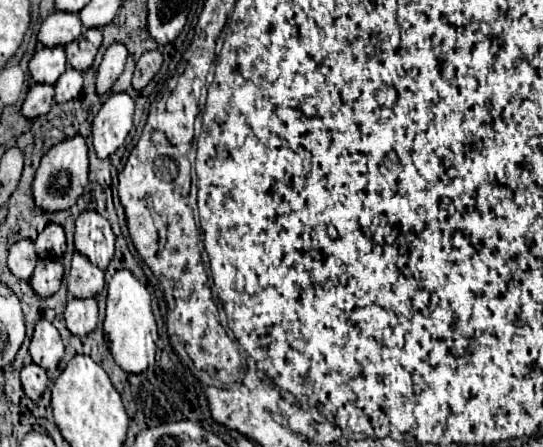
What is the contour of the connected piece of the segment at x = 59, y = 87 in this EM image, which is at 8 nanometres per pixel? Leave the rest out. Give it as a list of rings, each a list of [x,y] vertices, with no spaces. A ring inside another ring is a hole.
[[[67,68],[55,82],[55,102],[61,104],[77,98],[81,92],[81,86],[83,86],[81,72],[77,72],[75,68]]]

